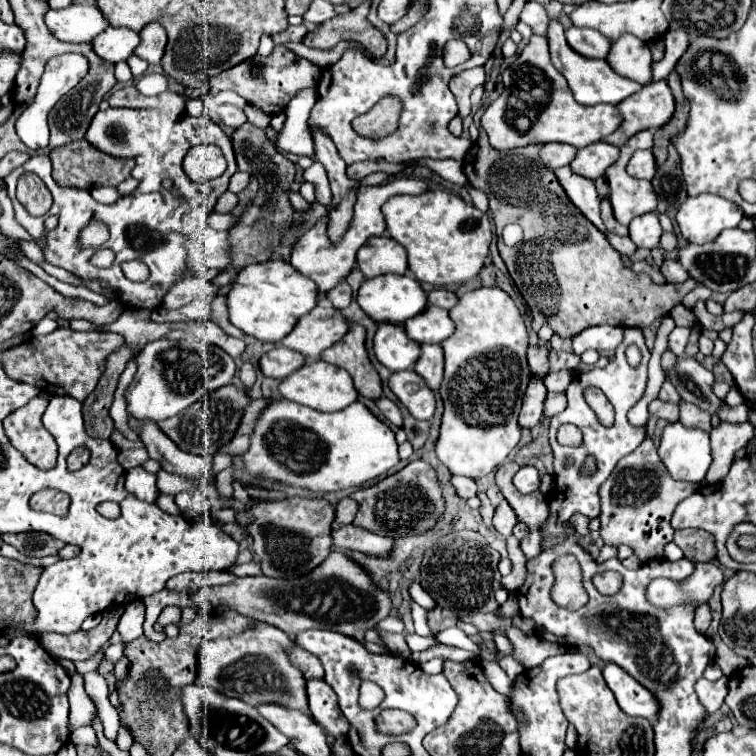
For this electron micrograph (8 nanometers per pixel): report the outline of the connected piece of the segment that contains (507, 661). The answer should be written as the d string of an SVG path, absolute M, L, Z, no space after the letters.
M510 655L500 657L500 659L498 659L498 665L506 671L506 675L508 675L510 679L516 679L516 677L524 671L524 667L522 667L514 657L510 657Z

